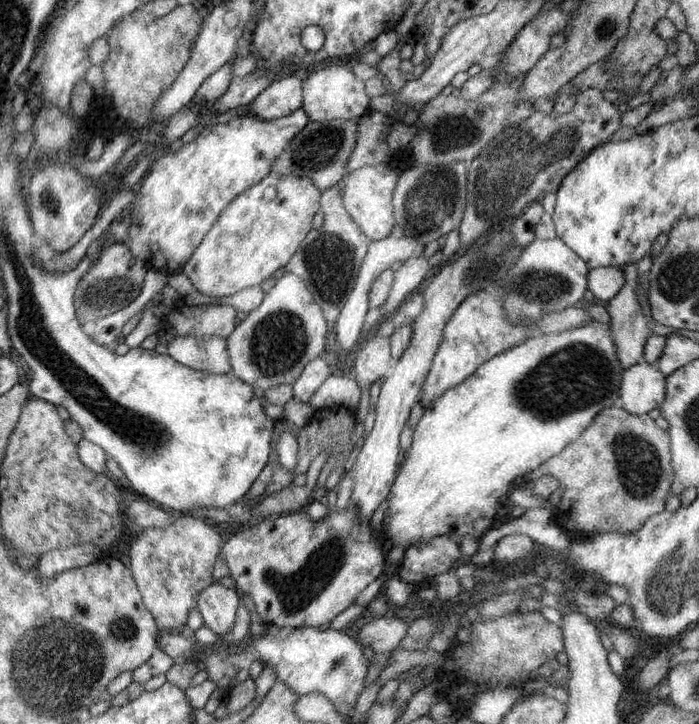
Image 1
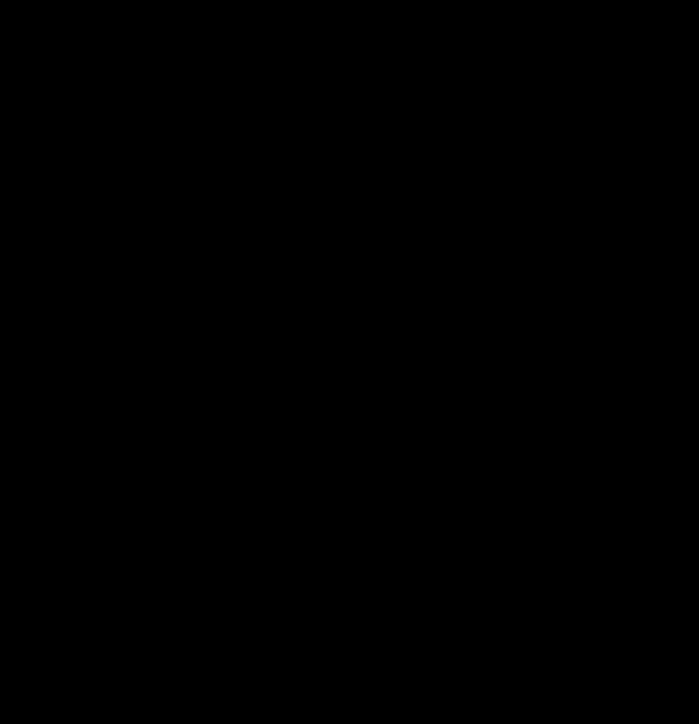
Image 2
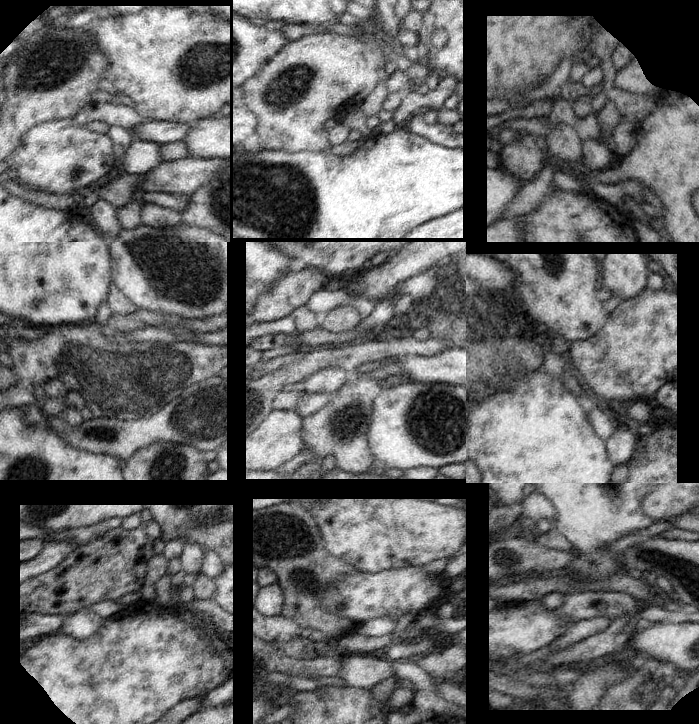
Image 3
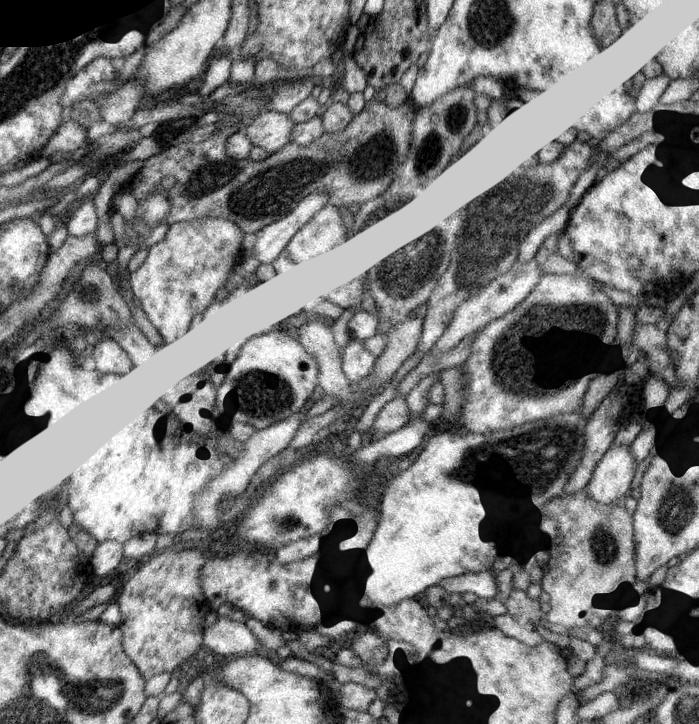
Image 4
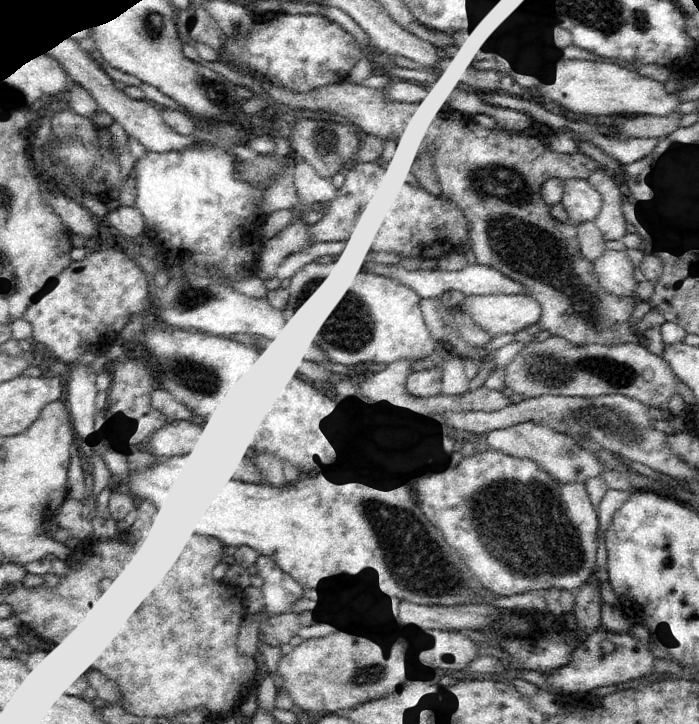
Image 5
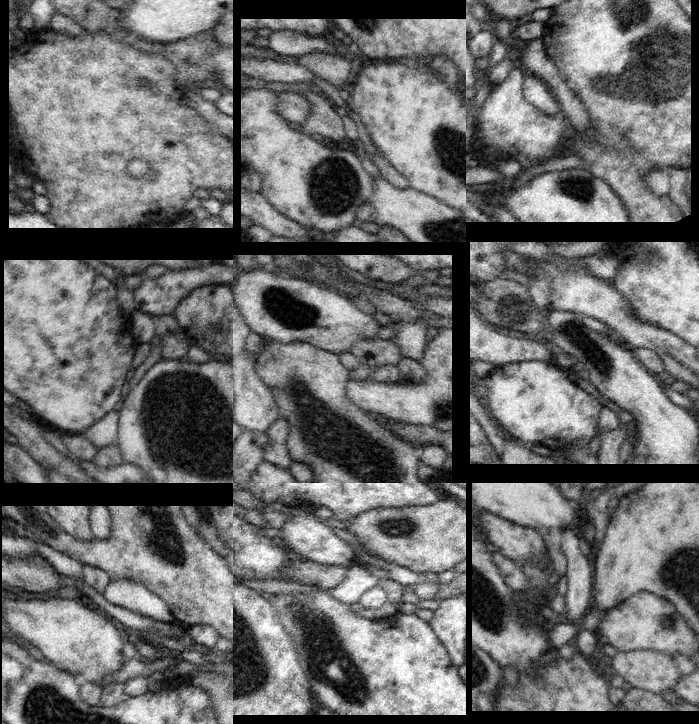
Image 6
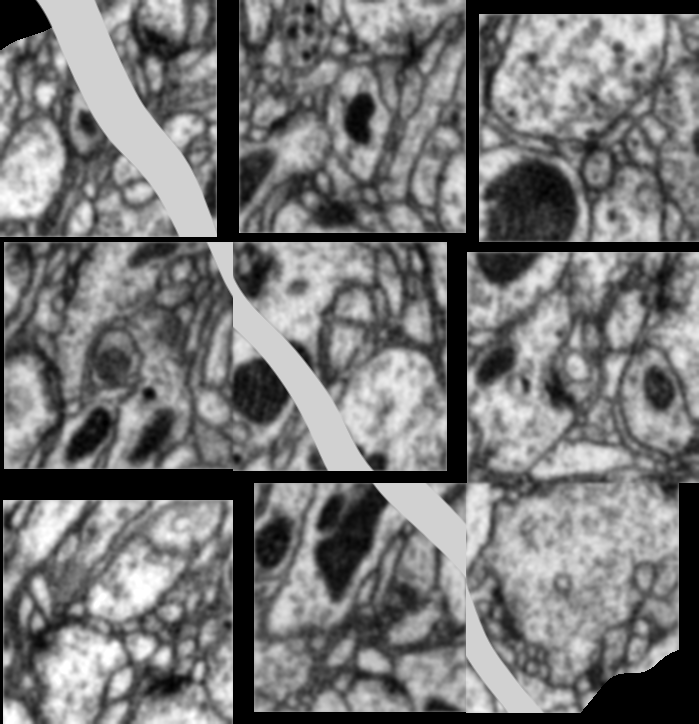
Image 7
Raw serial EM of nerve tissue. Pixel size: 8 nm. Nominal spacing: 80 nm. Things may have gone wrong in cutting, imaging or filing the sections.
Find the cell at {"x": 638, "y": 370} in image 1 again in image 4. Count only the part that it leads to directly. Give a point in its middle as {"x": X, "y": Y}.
{"x": 613, "y": 478}

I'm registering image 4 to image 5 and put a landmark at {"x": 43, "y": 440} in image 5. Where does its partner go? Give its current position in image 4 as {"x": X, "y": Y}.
{"x": 263, "y": 689}

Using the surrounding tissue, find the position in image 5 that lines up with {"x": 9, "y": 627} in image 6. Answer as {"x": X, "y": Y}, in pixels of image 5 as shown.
{"x": 647, "y": 83}

